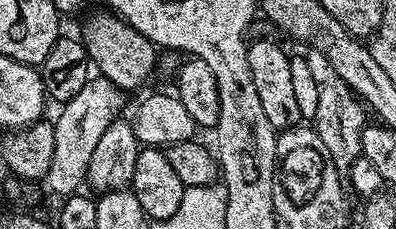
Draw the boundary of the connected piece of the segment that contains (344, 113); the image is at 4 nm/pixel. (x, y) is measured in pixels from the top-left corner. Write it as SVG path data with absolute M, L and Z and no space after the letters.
M311 48L305 56L311 74L319 88L318 110L312 120L312 128L315 130L322 145L330 154L330 159L341 173L351 170L354 162L361 158L361 135L367 122L365 106L357 99L348 84L338 75L336 69L325 57L325 53L319 49Z

